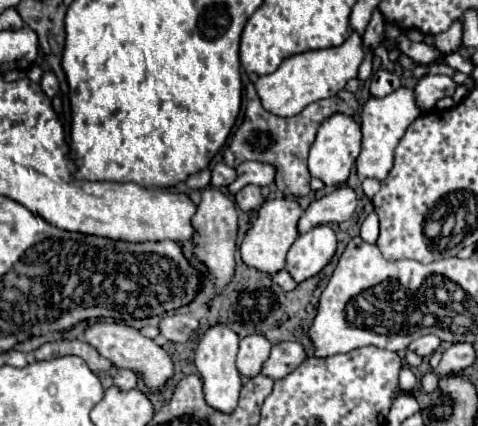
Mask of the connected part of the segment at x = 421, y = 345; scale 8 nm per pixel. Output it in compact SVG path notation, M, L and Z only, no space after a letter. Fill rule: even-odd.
M428 334L428 336L422 336L418 340L414 340L410 344L410 350L414 350L418 356L430 356L438 346L440 346L440 338L434 336L434 334Z

